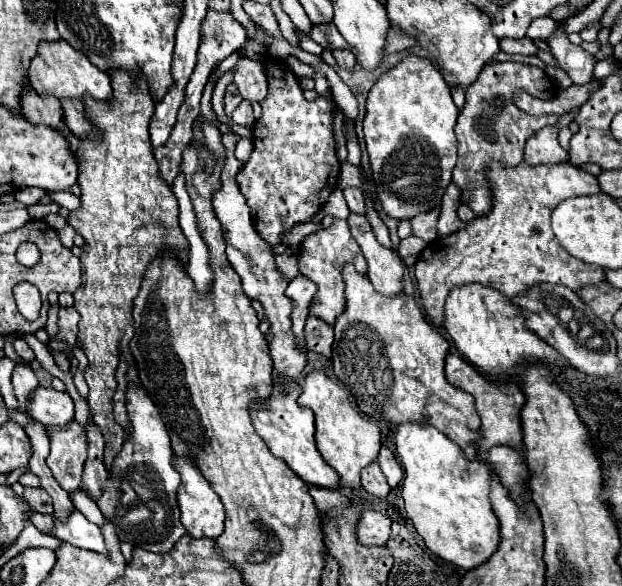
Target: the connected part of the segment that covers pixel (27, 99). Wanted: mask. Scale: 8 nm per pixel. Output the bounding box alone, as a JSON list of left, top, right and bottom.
[20,89,66,129]

